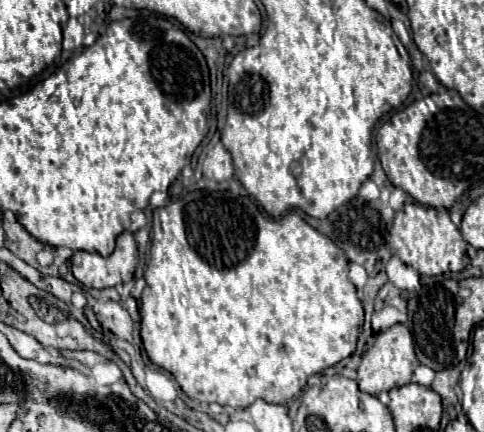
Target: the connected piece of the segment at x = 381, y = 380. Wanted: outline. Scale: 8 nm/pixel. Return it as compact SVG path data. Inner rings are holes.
M394 325L388 327L384 331L380 331L376 335L374 345L366 351L366 355L362 357L362 363L358 367L358 387L360 391L368 393L368 395L378 395L382 391L390 391L394 387L402 387L406 383L410 383L414 369L418 367L418 359L414 353L414 341L410 331L404 325Z

